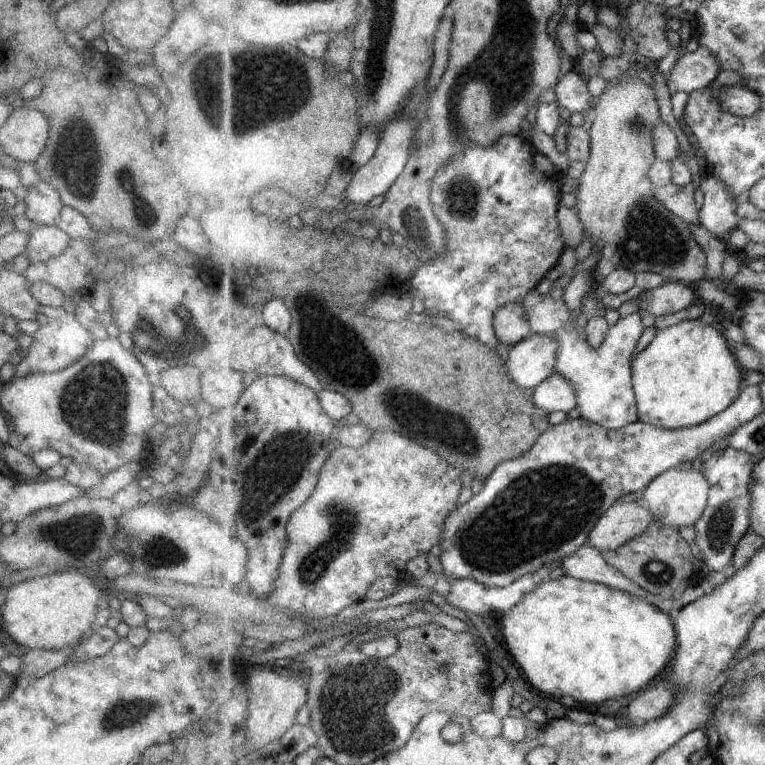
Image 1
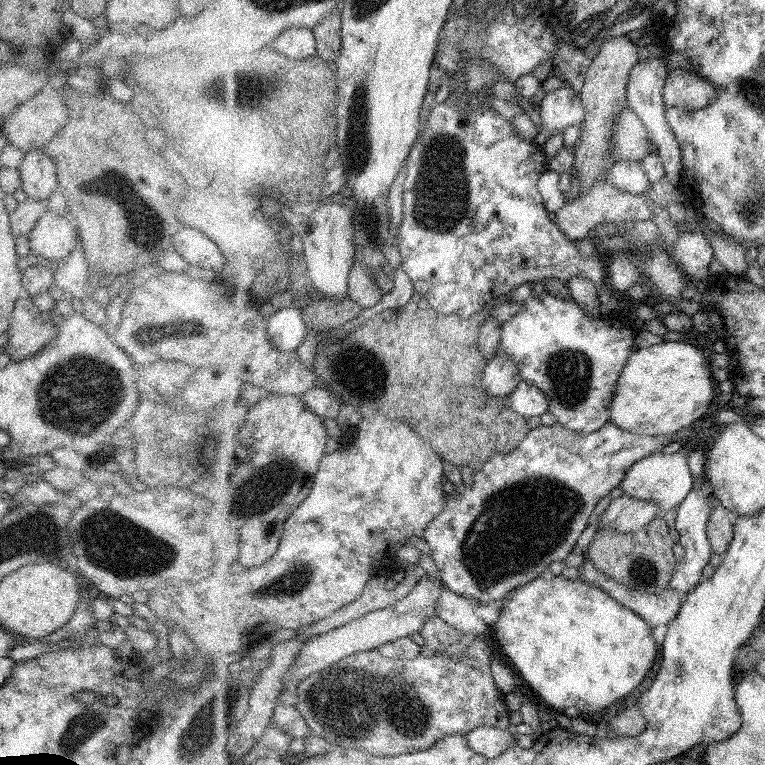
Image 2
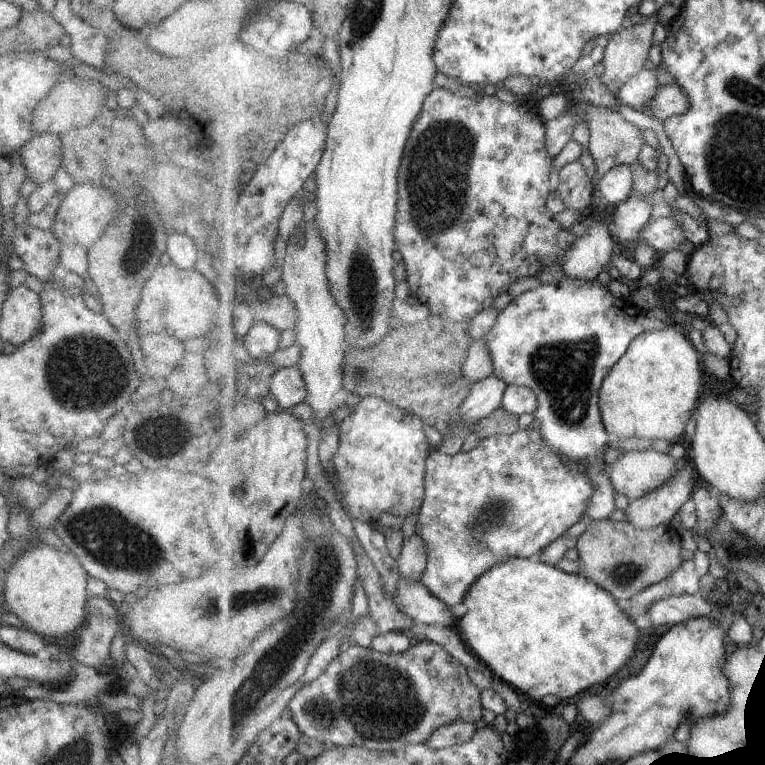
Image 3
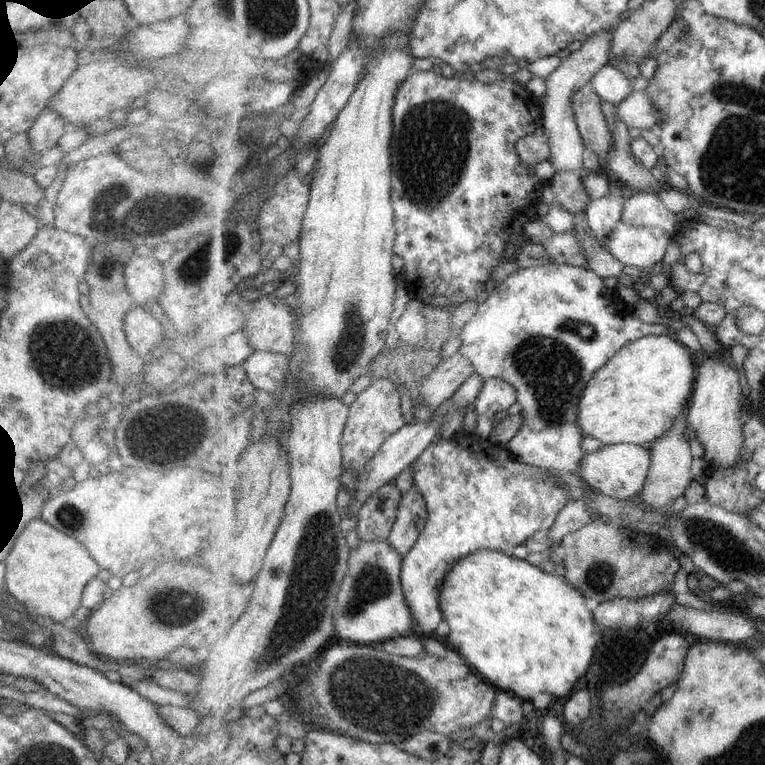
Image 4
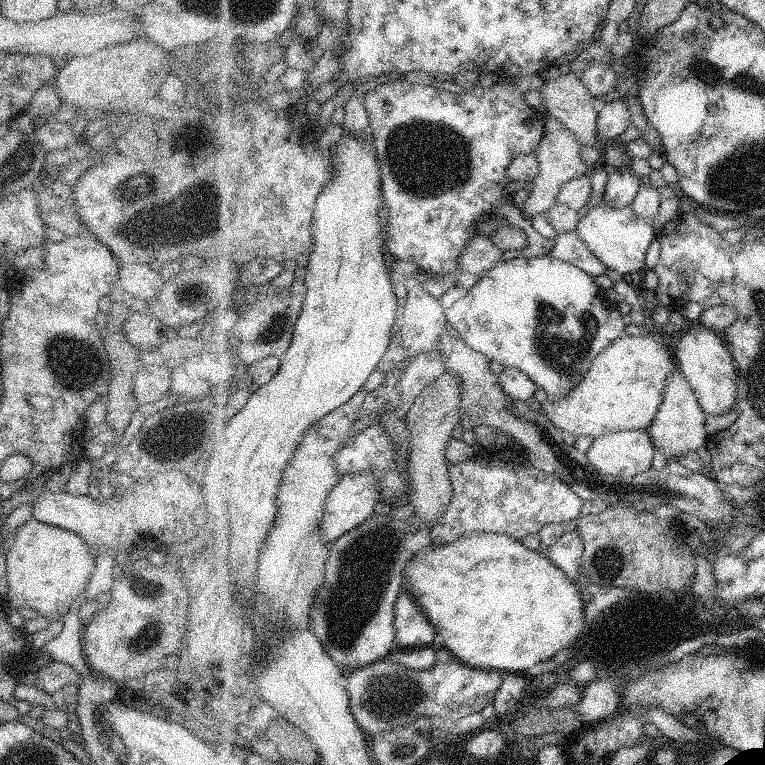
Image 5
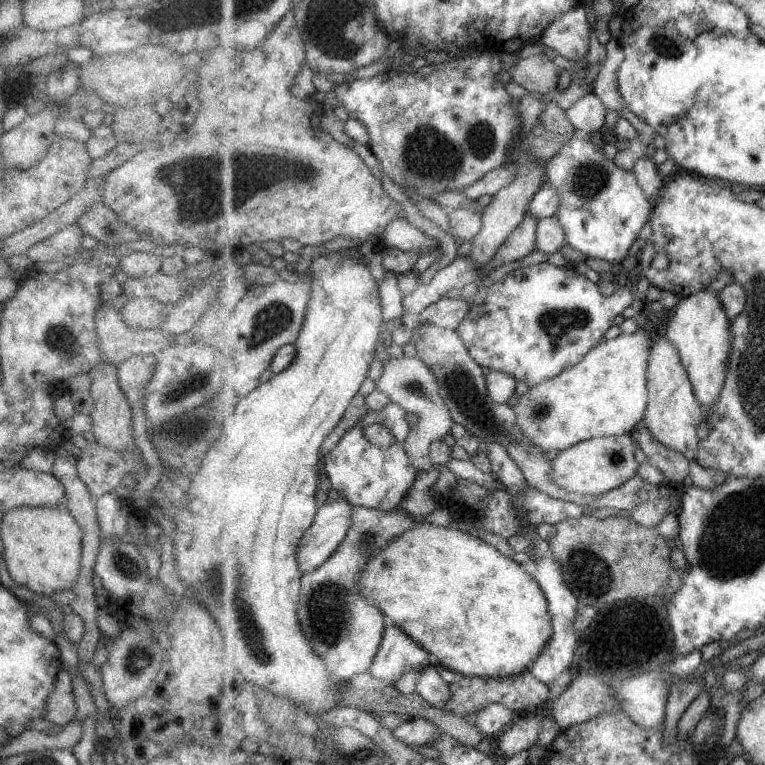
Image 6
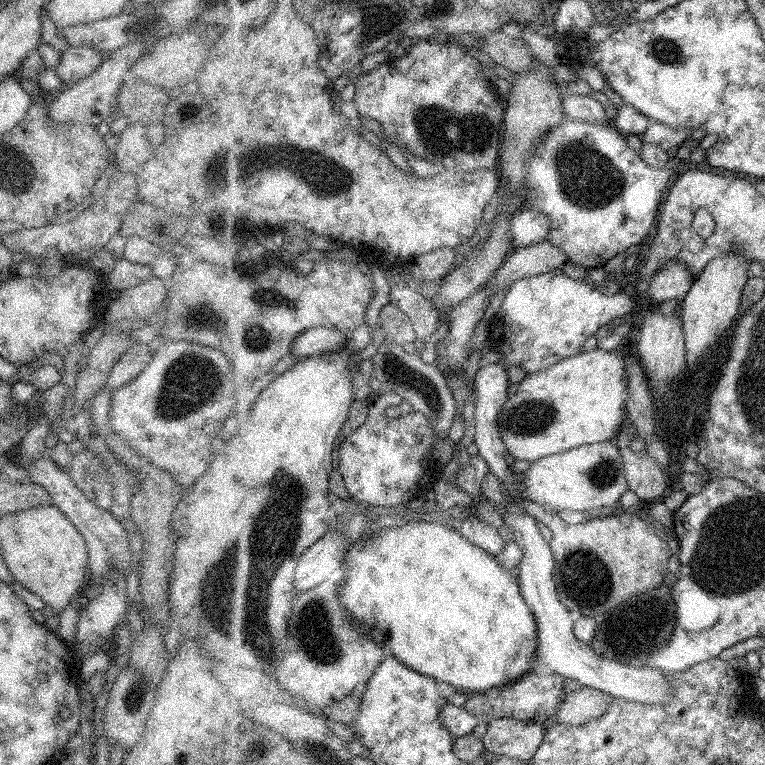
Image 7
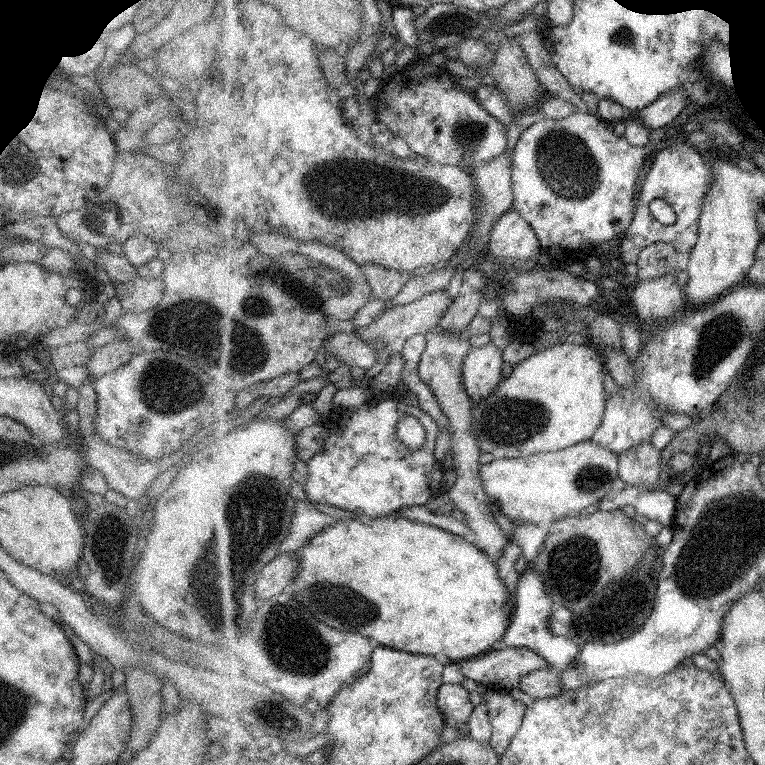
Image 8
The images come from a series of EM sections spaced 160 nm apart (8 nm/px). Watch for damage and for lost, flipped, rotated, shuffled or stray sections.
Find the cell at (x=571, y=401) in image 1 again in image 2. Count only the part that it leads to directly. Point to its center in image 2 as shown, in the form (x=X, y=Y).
(x=530, y=400)

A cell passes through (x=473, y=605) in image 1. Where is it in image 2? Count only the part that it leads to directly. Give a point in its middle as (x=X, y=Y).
(x=459, y=610)

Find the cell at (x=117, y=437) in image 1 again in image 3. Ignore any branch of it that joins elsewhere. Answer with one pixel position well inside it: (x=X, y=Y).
(x=61, y=386)

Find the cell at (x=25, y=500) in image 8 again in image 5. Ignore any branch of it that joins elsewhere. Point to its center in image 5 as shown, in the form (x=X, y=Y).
(x=48, y=567)

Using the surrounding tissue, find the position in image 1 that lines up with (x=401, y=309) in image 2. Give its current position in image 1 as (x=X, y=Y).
(x=400, y=315)

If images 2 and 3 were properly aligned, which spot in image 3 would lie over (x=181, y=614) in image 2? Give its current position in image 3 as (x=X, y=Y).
(x=189, y=620)

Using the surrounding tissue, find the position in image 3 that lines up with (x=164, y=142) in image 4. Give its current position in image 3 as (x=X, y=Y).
(x=164, y=143)

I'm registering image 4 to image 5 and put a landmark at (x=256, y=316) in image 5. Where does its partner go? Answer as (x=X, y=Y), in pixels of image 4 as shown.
(x=248, y=300)

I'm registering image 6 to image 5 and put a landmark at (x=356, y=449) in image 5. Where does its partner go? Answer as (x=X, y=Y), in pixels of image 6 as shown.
(x=360, y=453)

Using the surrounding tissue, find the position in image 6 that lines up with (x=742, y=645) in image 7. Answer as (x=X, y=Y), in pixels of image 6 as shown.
(x=719, y=645)

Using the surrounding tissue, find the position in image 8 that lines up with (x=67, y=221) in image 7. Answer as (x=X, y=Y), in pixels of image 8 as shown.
(x=69, y=222)

